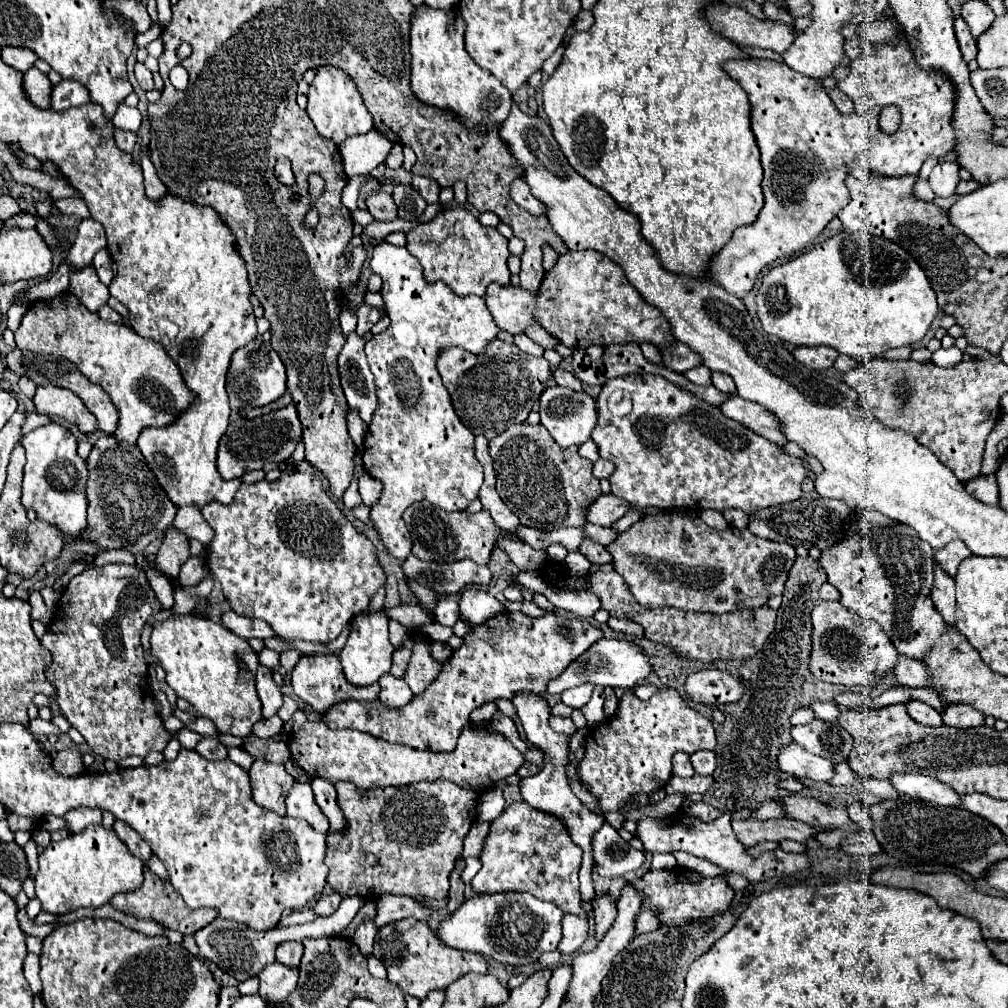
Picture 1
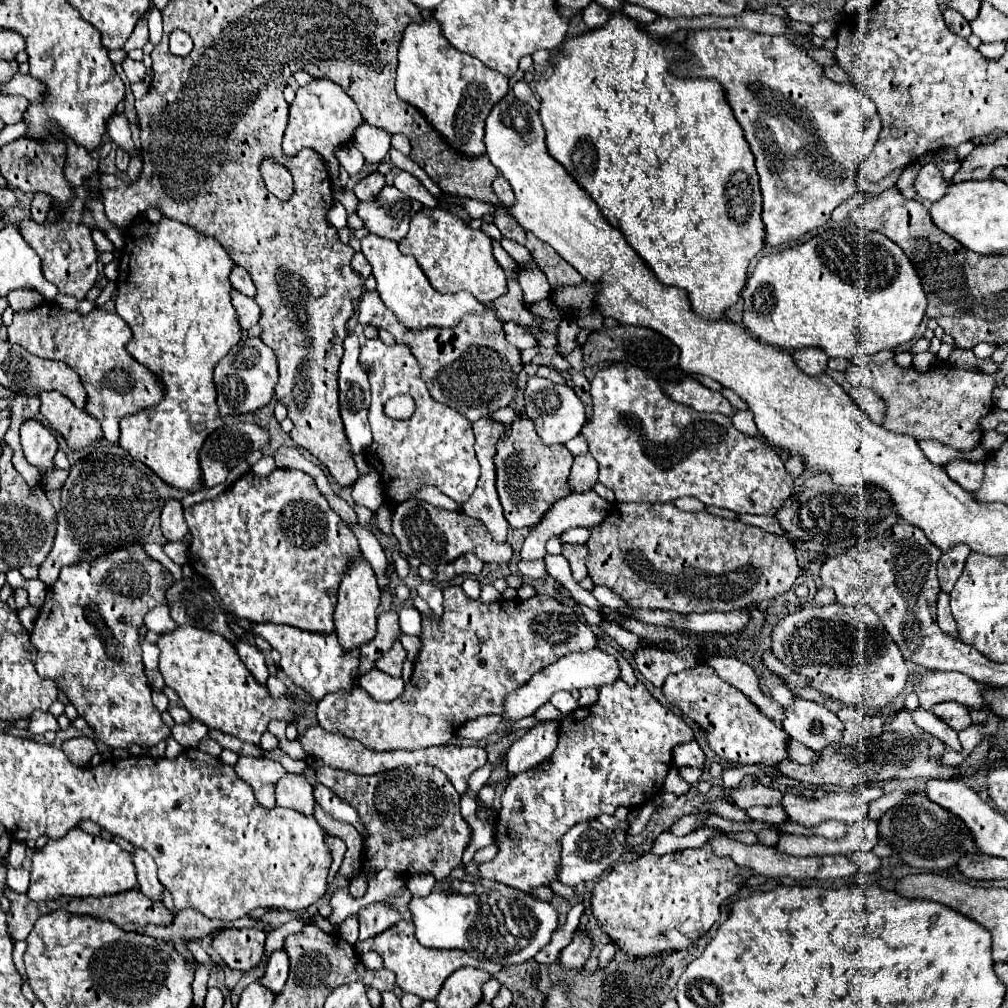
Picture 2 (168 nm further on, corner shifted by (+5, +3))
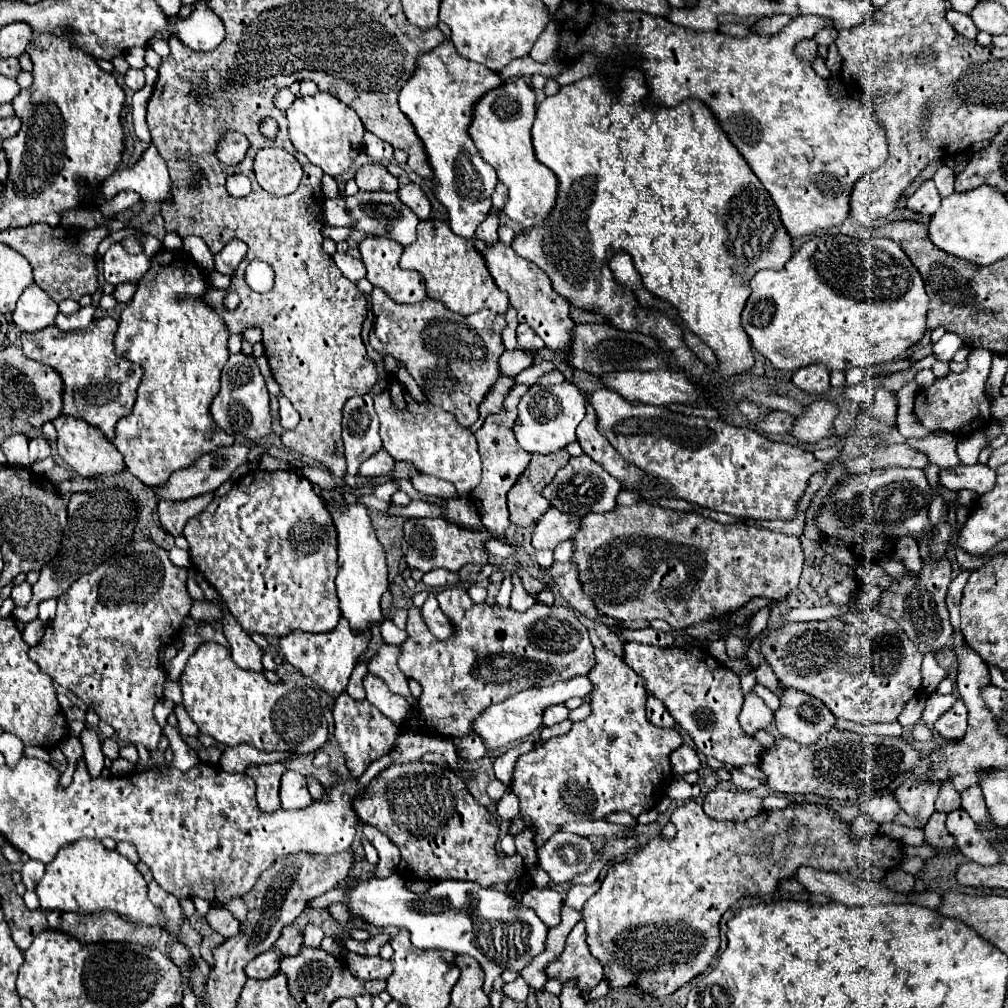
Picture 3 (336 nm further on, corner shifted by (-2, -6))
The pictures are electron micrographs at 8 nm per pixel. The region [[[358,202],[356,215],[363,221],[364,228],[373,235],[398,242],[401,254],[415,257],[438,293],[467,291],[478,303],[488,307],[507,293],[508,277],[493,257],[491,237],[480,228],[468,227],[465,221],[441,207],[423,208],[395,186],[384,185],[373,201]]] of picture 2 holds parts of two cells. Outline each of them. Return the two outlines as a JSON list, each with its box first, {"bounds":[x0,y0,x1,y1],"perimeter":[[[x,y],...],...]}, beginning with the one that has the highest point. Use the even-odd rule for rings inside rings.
[{"bounds":[356,185,423,242],"perimeter":[[[384,185],[373,201],[357,203],[356,215],[373,235],[399,242],[409,231],[411,218],[423,209],[421,203],[395,186]]]},{"bounds":[398,207,508,307],"perimeter":[[[434,207],[415,213],[407,235],[398,242],[398,246],[401,254],[415,257],[421,270],[426,273],[429,284],[438,293],[467,291],[478,303],[490,307],[492,301],[505,295],[508,289],[508,277],[493,257],[491,242],[491,237],[480,228],[468,227],[453,213]]]}]

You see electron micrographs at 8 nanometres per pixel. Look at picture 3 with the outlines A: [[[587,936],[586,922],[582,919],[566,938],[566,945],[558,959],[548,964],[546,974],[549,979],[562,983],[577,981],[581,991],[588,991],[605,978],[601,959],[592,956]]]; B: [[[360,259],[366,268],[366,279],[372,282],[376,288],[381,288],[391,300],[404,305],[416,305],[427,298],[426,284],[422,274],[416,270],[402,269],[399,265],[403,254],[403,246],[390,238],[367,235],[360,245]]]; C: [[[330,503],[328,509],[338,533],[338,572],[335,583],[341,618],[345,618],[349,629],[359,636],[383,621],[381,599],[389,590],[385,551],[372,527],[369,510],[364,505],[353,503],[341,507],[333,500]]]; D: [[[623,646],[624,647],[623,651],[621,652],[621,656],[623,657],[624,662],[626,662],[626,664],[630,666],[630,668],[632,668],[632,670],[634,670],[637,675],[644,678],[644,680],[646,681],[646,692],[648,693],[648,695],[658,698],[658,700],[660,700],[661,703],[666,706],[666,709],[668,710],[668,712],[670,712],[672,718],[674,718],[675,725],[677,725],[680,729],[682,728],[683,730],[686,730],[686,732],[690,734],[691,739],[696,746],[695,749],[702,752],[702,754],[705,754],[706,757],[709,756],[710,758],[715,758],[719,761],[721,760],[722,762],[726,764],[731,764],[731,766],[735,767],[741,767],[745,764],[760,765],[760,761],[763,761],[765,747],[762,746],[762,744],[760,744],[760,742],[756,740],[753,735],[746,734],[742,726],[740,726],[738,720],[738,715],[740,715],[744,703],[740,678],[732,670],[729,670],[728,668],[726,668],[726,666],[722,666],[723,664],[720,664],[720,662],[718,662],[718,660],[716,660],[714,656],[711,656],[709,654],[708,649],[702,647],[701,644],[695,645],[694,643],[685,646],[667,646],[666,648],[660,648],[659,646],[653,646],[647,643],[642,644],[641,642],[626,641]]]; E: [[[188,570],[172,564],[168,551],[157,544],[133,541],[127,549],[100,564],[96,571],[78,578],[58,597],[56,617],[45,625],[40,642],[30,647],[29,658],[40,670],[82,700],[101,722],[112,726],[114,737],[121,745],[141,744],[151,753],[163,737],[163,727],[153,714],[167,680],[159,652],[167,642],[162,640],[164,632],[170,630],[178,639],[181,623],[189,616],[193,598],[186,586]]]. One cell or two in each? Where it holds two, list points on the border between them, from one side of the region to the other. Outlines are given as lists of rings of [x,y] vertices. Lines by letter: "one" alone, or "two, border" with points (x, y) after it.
A: one
B: one
C: one
D: one
E: one

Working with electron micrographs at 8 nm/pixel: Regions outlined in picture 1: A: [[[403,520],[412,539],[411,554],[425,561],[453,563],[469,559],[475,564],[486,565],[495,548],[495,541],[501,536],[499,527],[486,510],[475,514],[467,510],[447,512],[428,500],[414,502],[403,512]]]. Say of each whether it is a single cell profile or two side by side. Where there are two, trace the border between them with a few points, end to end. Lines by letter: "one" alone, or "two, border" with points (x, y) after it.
A: one

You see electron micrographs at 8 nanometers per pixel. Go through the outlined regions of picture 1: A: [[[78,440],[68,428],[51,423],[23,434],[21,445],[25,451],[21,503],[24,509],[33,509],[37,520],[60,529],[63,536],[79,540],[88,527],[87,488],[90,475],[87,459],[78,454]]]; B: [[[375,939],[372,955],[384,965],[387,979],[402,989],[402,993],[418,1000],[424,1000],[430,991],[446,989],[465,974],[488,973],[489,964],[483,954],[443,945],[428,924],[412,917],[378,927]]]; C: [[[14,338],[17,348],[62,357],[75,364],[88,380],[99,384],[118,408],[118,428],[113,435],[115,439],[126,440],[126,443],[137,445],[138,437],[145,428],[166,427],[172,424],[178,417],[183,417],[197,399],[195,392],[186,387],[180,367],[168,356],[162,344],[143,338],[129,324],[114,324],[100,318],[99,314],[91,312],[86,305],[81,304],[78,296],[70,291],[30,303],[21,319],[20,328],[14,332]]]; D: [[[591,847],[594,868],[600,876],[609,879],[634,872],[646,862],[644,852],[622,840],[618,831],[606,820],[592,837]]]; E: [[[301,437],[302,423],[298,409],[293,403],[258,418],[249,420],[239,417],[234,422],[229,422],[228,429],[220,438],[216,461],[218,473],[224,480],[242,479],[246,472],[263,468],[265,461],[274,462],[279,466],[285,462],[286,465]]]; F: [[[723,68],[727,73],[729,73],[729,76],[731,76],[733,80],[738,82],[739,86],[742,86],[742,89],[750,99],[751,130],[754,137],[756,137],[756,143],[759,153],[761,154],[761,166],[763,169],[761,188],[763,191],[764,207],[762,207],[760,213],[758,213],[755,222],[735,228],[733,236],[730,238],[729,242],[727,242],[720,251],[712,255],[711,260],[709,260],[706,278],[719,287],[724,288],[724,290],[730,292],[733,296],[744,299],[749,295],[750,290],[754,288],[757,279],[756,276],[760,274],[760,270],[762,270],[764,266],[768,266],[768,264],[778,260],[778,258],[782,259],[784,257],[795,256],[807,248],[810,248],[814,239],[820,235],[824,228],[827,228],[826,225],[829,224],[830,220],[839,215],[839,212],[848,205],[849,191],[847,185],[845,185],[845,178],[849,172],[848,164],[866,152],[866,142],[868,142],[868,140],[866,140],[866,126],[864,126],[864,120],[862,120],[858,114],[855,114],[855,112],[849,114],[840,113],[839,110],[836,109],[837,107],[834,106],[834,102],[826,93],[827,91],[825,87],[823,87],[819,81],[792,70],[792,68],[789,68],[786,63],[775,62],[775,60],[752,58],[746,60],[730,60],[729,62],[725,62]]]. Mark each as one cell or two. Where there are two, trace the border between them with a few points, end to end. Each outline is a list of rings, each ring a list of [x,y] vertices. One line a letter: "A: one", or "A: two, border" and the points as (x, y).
A: one
B: one
C: one
D: one
E: one
F: one

